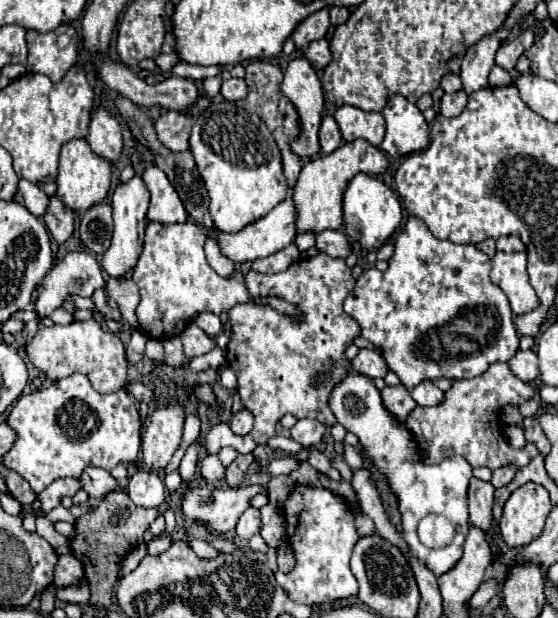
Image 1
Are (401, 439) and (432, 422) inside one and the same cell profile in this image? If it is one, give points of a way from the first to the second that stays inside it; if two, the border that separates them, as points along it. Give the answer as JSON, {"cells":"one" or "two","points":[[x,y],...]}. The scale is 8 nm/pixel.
{"cells":"two","points":[[404,423],[411,436],[414,436],[418,449],[422,454],[421,462],[423,464],[440,464],[445,458],[462,456],[469,462],[472,469]]}

